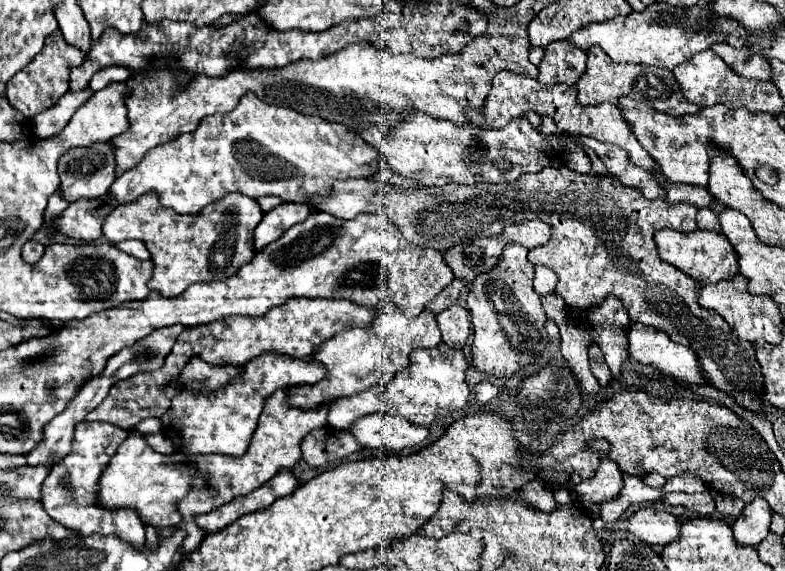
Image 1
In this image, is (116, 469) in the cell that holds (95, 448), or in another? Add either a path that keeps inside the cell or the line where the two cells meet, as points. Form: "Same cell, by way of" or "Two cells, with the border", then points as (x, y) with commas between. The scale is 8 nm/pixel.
Two cells, with the border (128, 433), (127, 438), (117, 448), (117, 452), (113, 454), (101, 476), (98, 495), (99, 505)

